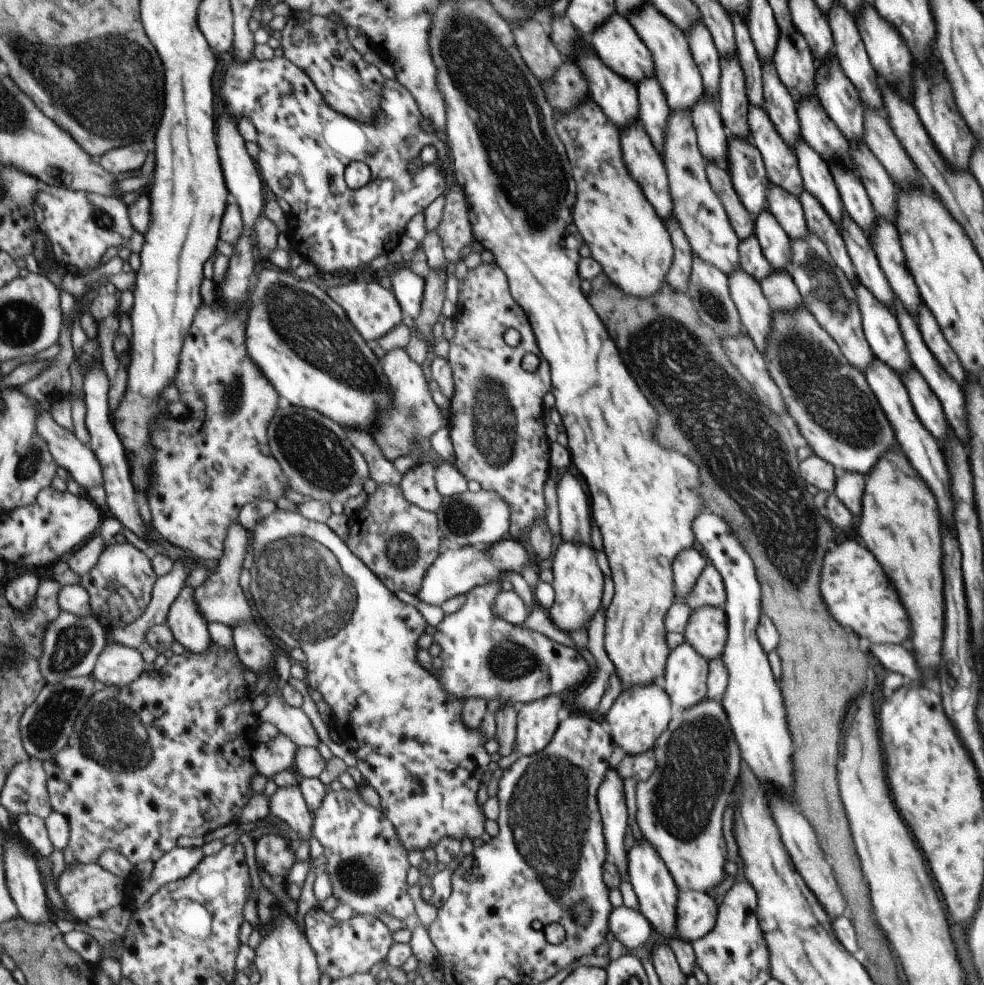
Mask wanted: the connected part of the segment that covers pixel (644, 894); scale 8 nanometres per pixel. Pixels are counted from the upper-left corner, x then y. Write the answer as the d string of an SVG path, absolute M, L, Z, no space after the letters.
M641 838L640 841L635 840L635 844L631 844L631 848L626 850L626 858L626 878L639 902L639 912L650 922L650 926L657 934L661 934L666 940L677 938L675 920L677 919L678 890L662 858L658 856L657 850L645 838Z

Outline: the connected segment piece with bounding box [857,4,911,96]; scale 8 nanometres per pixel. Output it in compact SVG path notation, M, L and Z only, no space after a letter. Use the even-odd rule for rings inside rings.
M871 4L861 8L857 20L859 32L863 32L863 44L867 44L867 52L871 52L871 64L875 64L879 76L897 84L897 90L907 96L911 88L911 56L899 32L885 24Z

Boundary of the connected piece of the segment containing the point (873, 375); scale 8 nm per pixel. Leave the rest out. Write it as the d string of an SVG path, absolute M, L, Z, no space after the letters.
M874 358L874 364L866 370L865 377L871 392L877 397L879 406L897 434L899 450L909 458L915 472L919 472L919 476L923 476L923 480L927 480L927 486L931 488L931 492L935 492L935 500L939 500L939 512L943 512L943 520L951 522L953 502L951 502L951 494L949 494L949 476L947 476L943 456L939 452L935 438L931 436L930 432L927 432L926 428L923 428L922 421L918 419L901 377L894 369L887 368L886 364L881 364L877 358Z

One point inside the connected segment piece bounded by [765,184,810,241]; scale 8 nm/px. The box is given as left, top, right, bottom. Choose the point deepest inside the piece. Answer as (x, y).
(787, 209)

